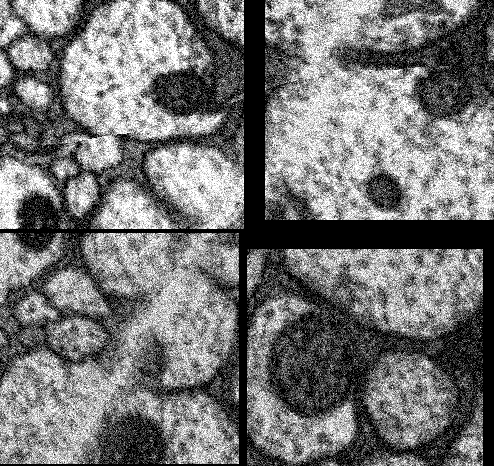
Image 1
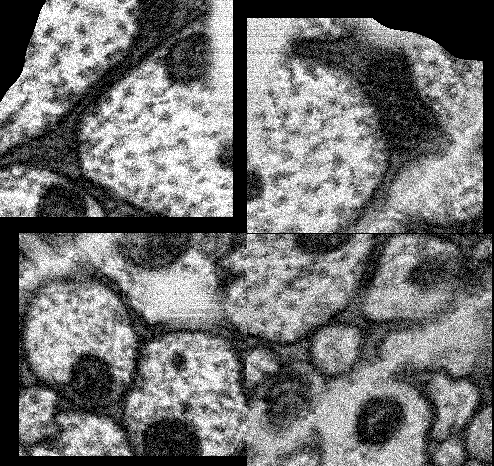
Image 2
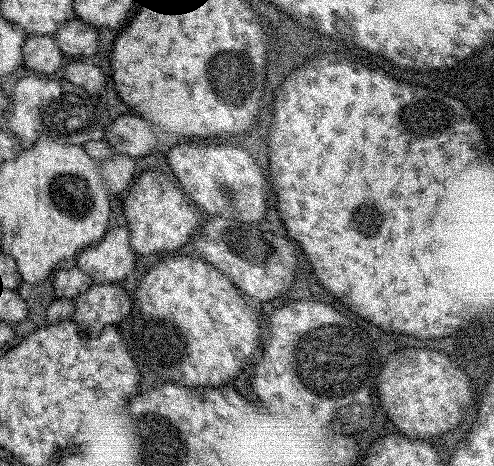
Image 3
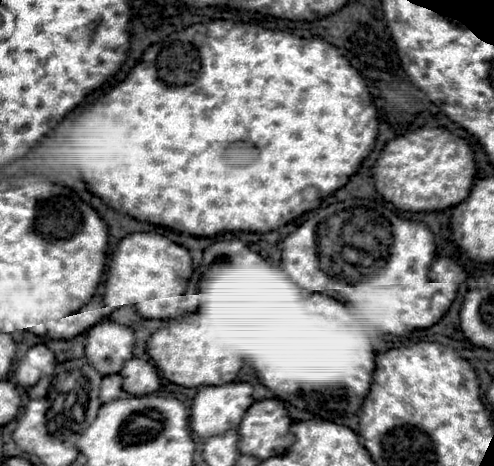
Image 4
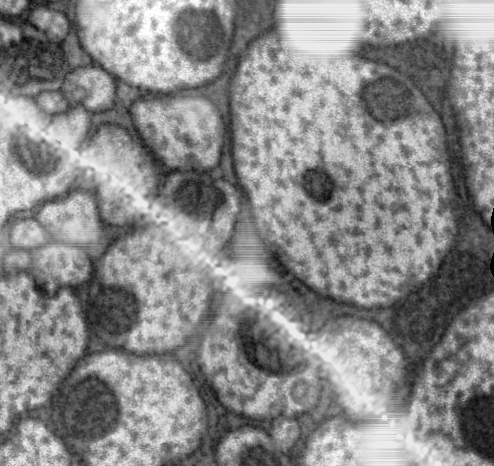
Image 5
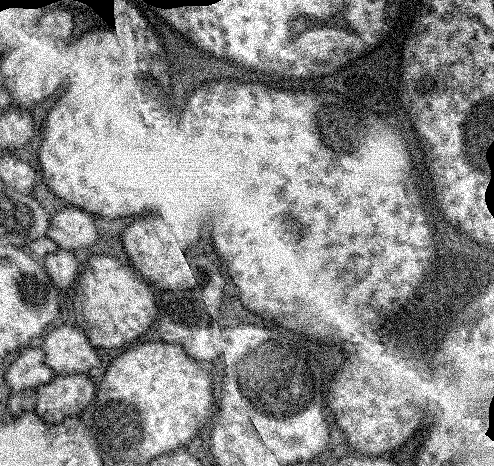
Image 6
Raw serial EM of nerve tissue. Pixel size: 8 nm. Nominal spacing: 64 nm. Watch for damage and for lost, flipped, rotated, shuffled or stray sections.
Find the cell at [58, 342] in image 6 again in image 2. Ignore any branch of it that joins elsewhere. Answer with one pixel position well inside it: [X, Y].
[457, 401]

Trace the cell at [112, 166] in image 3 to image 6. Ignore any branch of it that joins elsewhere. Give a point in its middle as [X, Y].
[62, 267]

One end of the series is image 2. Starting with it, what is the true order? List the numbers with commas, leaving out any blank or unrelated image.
2, 3, 5, 4, 1, 6

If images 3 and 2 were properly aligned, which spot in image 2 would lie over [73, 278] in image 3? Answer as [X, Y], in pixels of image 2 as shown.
[448, 450]

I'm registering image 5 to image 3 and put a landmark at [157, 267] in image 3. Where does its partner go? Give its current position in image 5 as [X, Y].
[127, 235]

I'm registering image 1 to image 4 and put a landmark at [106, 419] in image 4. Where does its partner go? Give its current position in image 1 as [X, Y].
[34, 175]

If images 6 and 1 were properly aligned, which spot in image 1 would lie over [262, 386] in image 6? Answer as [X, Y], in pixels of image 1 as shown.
[296, 376]

